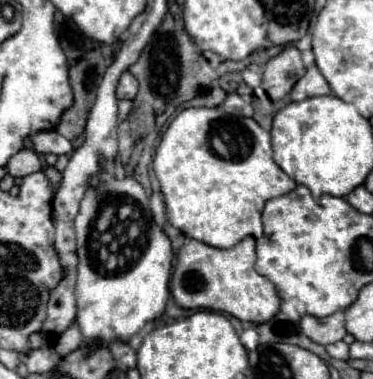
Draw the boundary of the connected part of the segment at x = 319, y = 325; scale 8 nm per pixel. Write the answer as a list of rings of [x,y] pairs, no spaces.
[[[338,310],[332,316],[322,318],[322,320],[316,320],[312,316],[304,316],[300,320],[300,330],[302,330],[302,334],[306,334],[316,344],[322,344],[322,346],[334,344],[346,336],[344,312]]]

